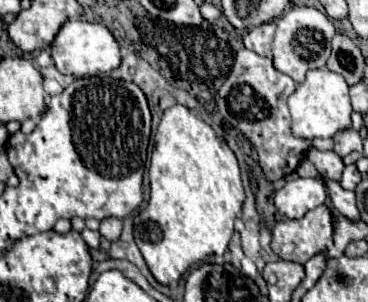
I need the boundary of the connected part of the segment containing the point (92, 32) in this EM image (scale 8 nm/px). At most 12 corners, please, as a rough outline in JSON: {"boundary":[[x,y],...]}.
{"boundary":[[68,20],[52,60],[76,78],[110,72],[126,78],[120,46],[104,24]]}

